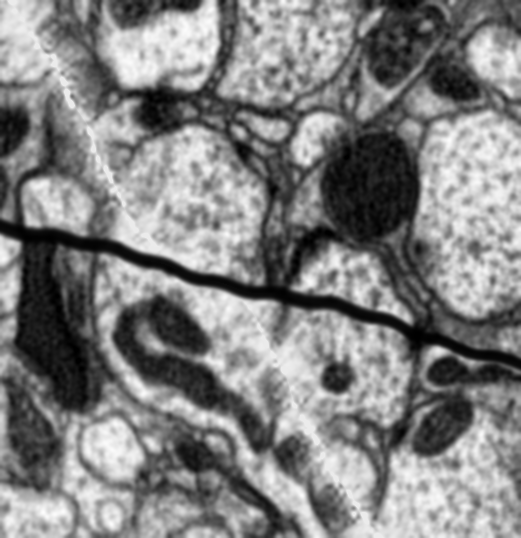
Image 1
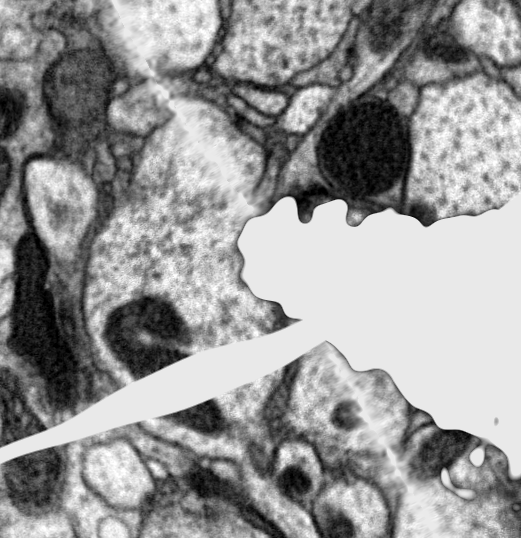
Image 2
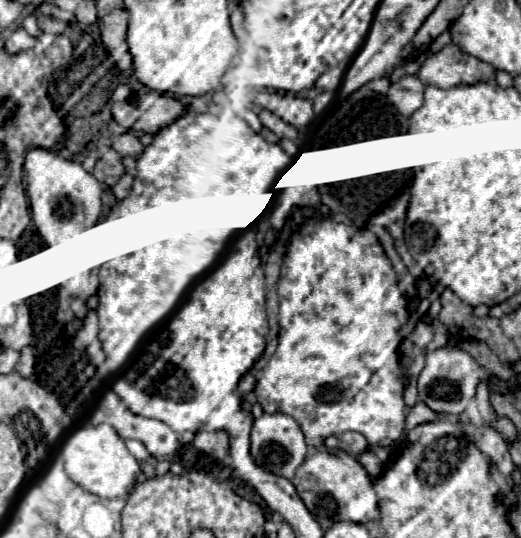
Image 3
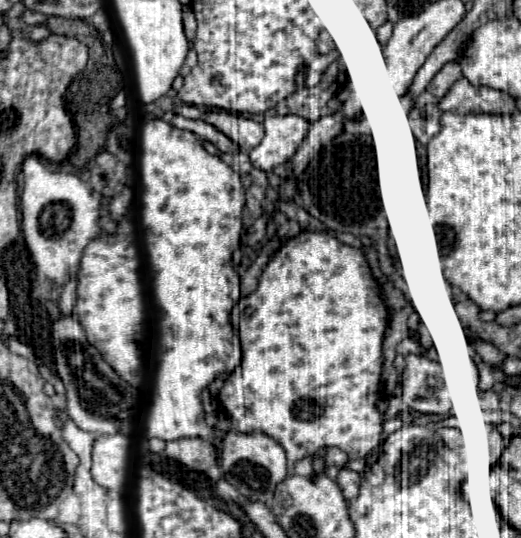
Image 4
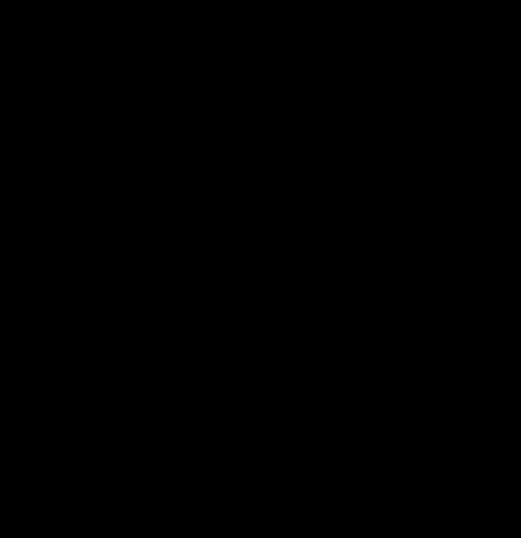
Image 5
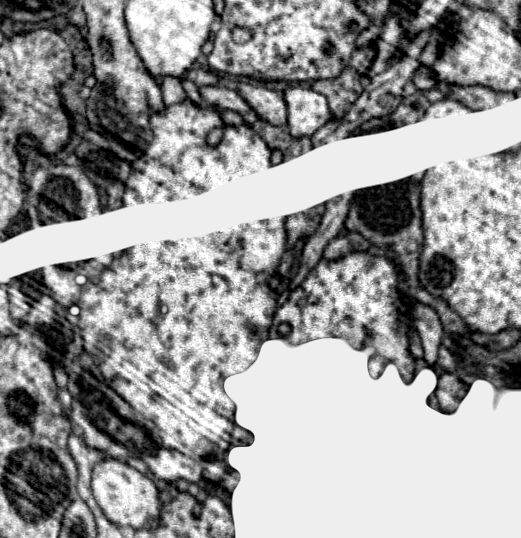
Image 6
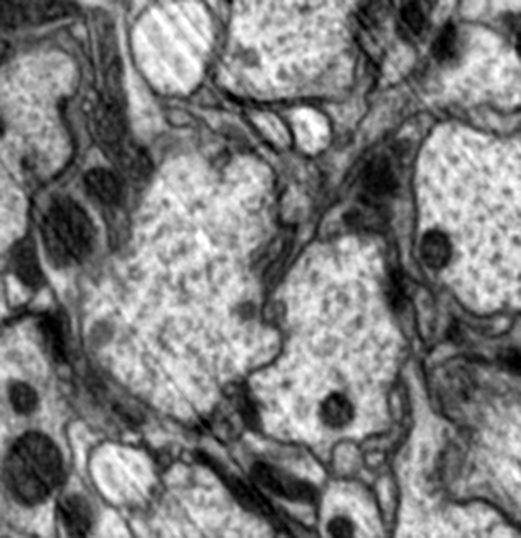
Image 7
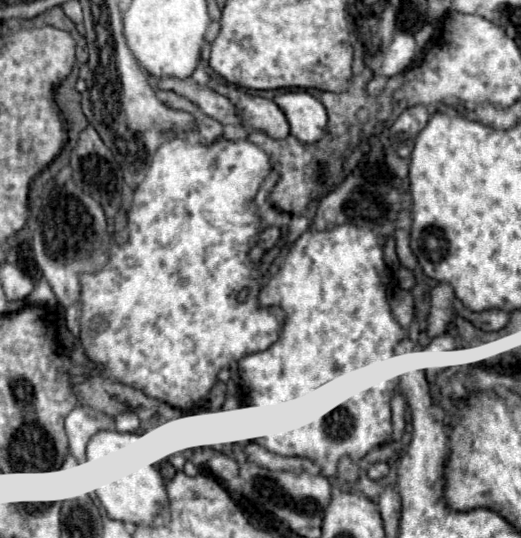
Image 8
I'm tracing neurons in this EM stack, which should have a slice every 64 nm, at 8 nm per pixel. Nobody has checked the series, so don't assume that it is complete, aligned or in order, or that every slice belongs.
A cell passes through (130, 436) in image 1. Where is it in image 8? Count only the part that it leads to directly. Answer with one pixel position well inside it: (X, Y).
(133, 491)

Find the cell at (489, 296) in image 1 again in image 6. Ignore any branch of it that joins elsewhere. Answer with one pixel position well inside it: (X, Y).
(503, 248)

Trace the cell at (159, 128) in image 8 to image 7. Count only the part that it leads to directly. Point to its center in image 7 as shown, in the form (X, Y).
(125, 118)

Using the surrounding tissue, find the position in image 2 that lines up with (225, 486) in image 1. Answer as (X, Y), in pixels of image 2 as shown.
(232, 511)

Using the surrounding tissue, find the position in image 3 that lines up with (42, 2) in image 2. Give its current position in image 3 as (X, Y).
(46, 5)

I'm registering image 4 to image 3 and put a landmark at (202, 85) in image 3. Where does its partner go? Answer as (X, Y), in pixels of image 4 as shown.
(157, 87)

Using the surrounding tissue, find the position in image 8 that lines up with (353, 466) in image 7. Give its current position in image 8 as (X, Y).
(356, 478)

